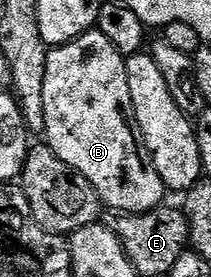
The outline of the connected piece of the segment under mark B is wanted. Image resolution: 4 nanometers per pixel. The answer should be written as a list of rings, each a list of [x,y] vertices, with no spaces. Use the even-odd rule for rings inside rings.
[[[95,28],[87,30],[82,36],[78,36],[72,42],[67,42],[64,46],[53,46],[49,49],[46,60],[46,84],[42,84],[42,104],[44,105],[43,137],[46,139],[46,145],[66,164],[73,166],[82,176],[86,176],[86,180],[90,180],[90,184],[96,189],[96,195],[105,207],[113,206],[116,210],[125,210],[125,215],[131,216],[155,211],[156,207],[165,201],[166,187],[162,176],[158,176],[154,168],[152,153],[149,152],[148,145],[144,142],[144,133],[134,125],[136,113],[130,96],[130,84],[126,80],[125,55],[120,54],[118,48],[114,48],[114,44],[110,44],[110,40],[106,40],[106,36],[102,36],[100,30]]]

